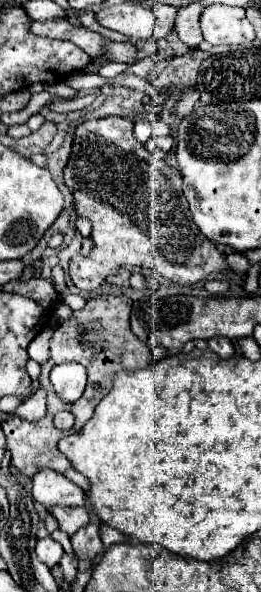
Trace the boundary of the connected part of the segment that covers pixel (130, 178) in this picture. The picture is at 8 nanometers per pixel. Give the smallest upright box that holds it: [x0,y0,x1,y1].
[65,115,227,291]

